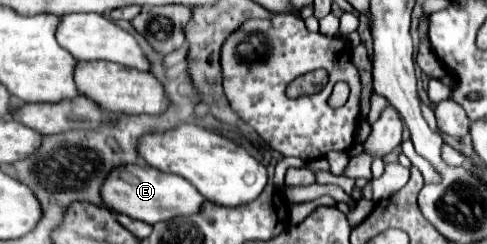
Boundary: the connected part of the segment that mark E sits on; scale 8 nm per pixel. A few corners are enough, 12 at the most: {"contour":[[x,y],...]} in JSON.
{"contour":[[146,163],[120,167],[104,203],[156,225],[200,213],[206,197]]}

